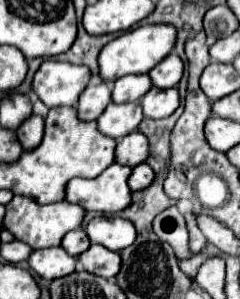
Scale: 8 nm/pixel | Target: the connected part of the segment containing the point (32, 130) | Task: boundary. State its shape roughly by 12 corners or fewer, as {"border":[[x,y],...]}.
{"border":[[31,114],[19,128],[23,150],[43,138],[43,116]]}

